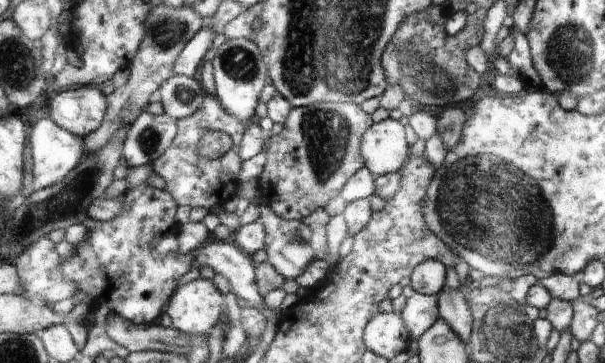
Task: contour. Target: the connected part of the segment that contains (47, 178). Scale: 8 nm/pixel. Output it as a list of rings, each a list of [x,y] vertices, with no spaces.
[[[51,116],[42,118],[31,130],[32,156],[36,159],[36,176],[45,188],[68,177],[84,156],[83,138],[64,130]]]

